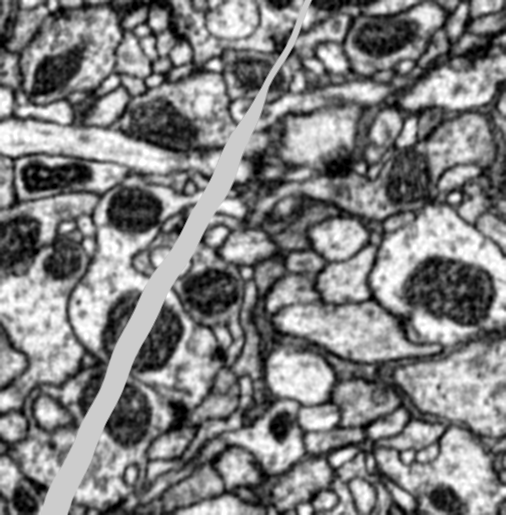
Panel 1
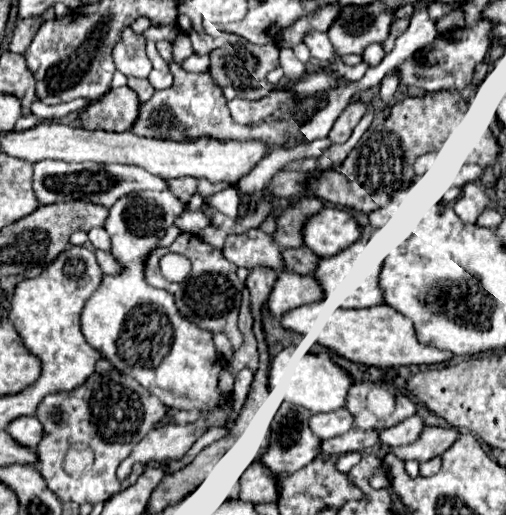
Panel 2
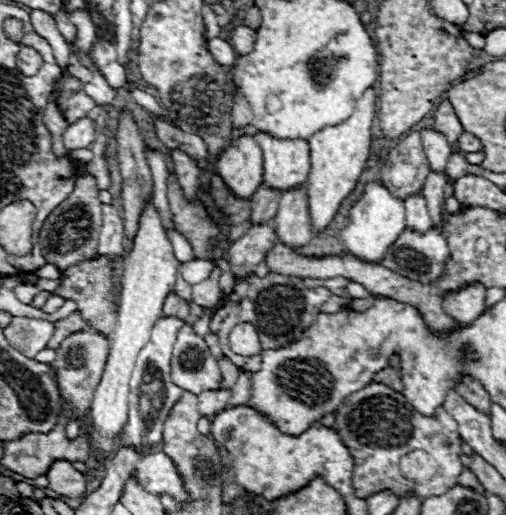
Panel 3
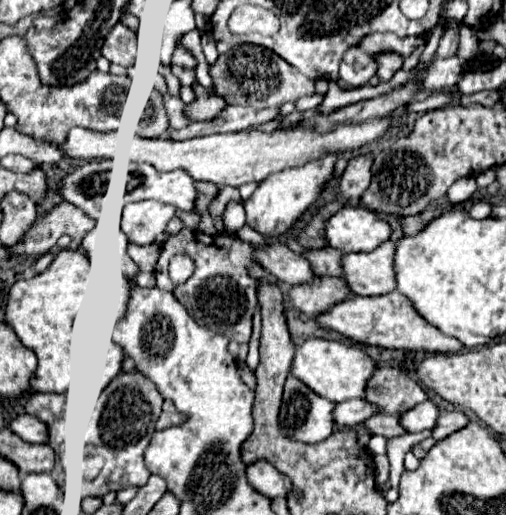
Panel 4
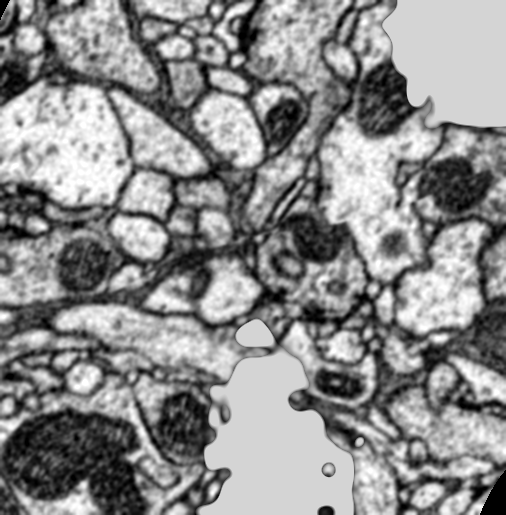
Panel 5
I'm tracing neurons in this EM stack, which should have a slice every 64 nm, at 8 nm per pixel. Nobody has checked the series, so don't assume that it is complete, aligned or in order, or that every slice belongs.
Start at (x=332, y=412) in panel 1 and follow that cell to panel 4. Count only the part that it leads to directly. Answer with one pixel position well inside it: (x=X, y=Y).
(x=350, y=413)

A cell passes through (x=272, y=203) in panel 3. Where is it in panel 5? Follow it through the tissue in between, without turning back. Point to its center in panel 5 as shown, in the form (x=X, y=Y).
(x=182, y=221)

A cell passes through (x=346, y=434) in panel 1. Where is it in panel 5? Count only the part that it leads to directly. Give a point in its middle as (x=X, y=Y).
(x=211, y=51)

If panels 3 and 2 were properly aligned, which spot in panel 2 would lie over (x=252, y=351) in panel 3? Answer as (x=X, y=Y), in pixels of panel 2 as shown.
(x=165, y=278)

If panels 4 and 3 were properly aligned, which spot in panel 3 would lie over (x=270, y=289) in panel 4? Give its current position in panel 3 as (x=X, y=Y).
(x=283, y=255)

